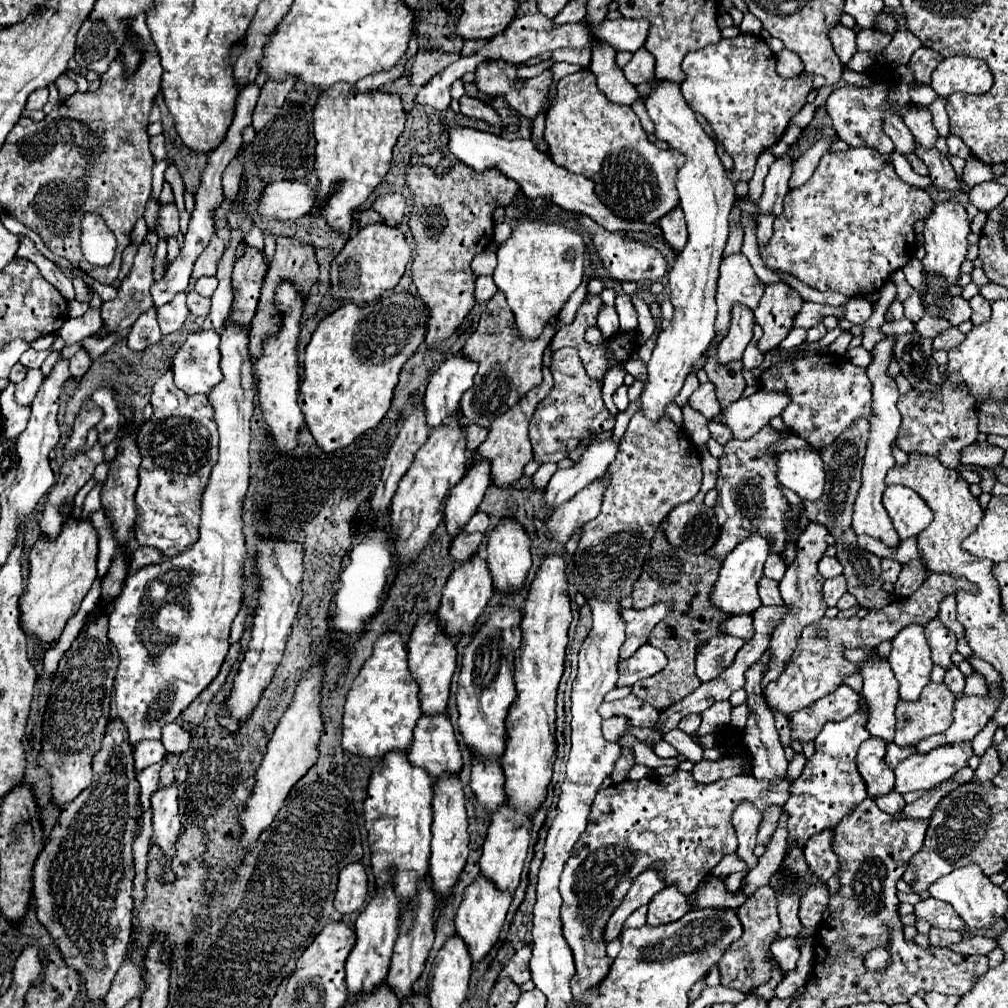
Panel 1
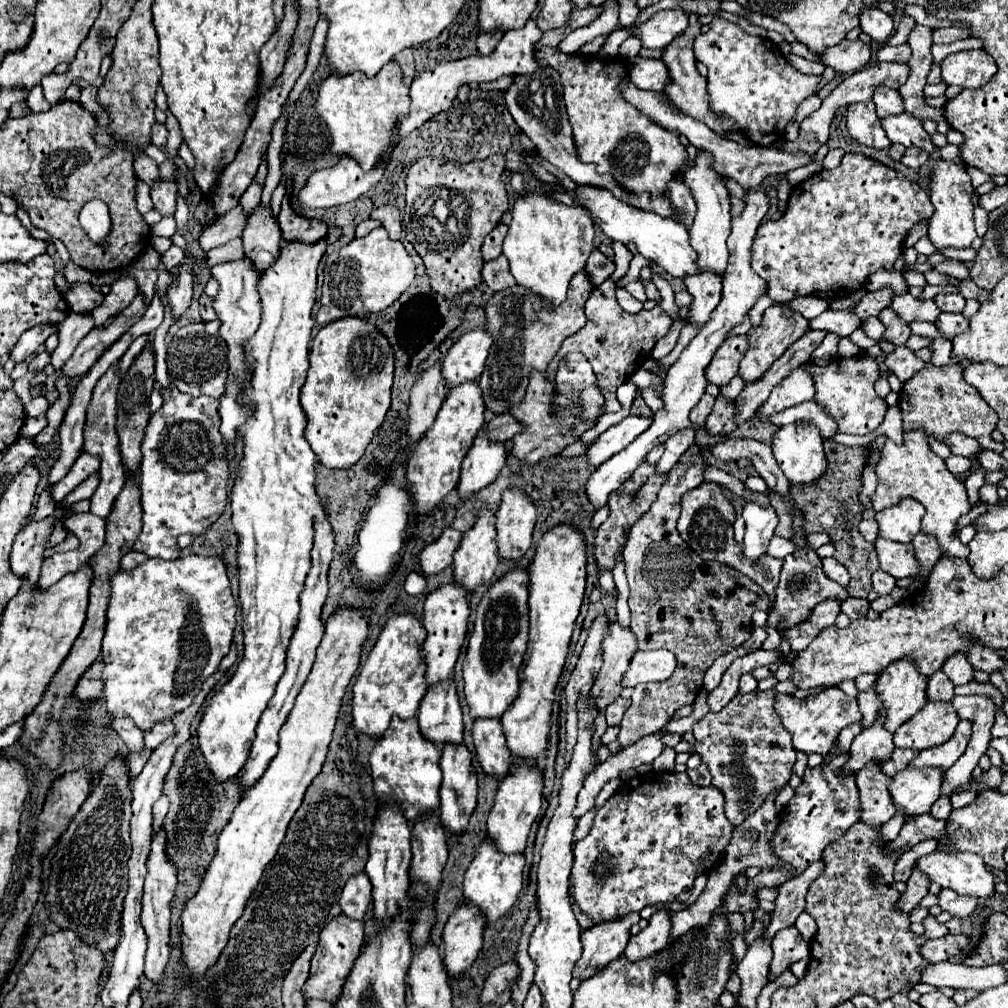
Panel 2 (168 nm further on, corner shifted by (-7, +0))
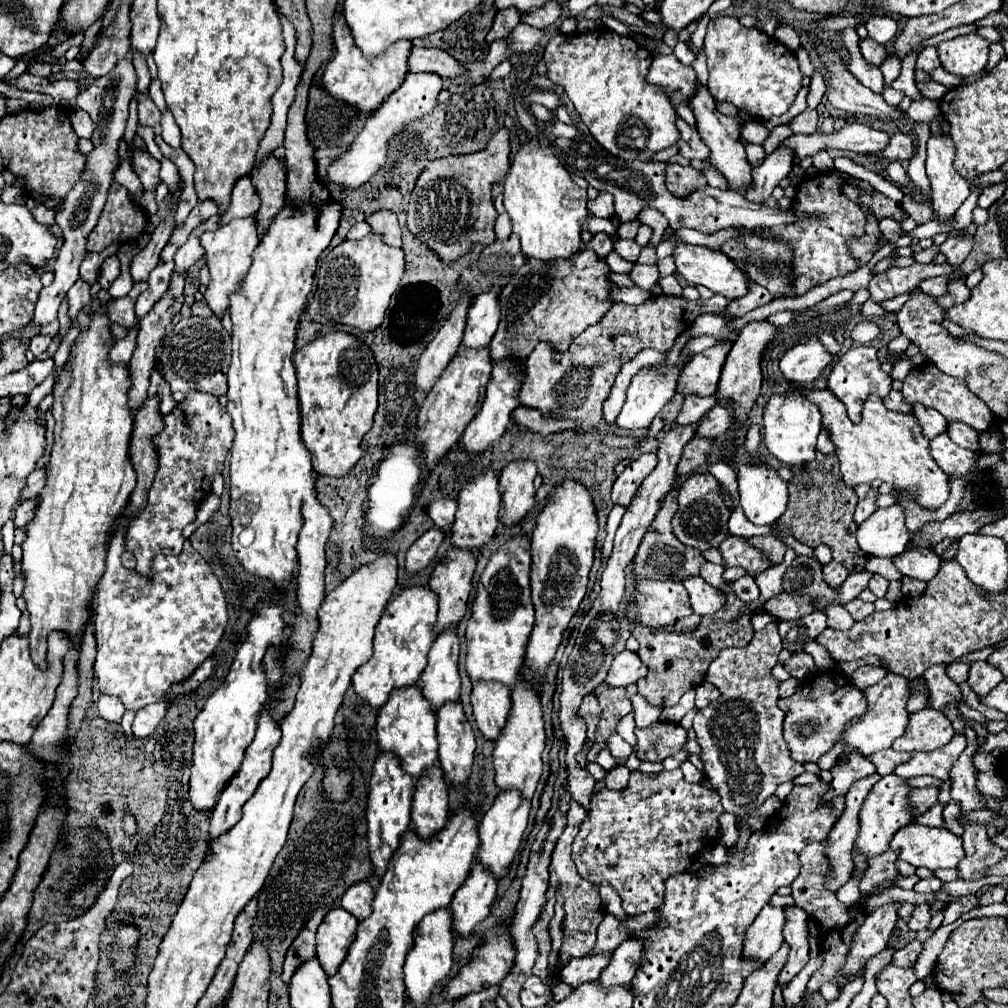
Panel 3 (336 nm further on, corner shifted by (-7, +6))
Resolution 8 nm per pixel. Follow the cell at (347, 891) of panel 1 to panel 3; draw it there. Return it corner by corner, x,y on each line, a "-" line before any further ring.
359,881
355,885
351,885
343,899
341,899
341,907
345,911
349,911
351,915
355,915
359,921
371,915
371,903
373,903
373,887
367,881

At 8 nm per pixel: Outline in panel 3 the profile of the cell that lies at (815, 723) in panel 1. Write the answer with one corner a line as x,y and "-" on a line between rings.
817,673
811,679
801,681
797,691
791,697
779,699
779,709
785,711
783,721
783,737
791,751
791,757
797,763
817,761
821,755
825,755
839,735
843,733
843,727
853,719
863,715
865,711
865,695
853,683
849,683
843,675
831,675
831,673

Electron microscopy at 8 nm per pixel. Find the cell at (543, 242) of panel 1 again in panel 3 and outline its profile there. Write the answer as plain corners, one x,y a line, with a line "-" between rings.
529,139
515,153
505,177
505,209
513,221
513,233
521,237
525,257
551,261
571,257
581,247
581,231
589,219
587,191
573,183
569,171
551,153
539,147
537,139

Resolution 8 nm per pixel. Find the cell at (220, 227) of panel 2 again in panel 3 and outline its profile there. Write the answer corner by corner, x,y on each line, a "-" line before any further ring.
241,177
235,187
233,187
233,195
231,195
231,205
229,211
223,215
223,225
229,223
231,219
237,217
247,217
255,211
259,211
259,195
255,191
255,187
251,185
249,177

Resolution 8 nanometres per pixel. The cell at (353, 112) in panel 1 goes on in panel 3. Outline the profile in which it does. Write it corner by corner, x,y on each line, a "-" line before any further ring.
337,13
333,19
333,39
335,39
335,55
327,63
323,73
323,87
329,95
349,105
355,105
361,113
367,113
375,109
379,103
383,103
387,95
399,89
399,85
407,75
407,57
413,47
411,41
393,43
387,51
383,51
383,55
367,59
355,45
355,39
351,39
351,31
343,19
343,13

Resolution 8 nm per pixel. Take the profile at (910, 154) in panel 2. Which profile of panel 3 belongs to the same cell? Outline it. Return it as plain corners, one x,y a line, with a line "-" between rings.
895,133
883,151
871,155
883,157
887,161
909,161
913,157
913,139
905,133

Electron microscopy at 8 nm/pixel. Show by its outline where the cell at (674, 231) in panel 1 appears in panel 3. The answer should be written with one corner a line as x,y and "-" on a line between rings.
667,165
665,169
665,185
677,197
691,195
697,187
705,183
705,175
691,165

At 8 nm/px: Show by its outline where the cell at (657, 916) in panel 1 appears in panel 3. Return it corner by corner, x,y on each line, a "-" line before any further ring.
637,939
623,941
611,955
611,963
603,969
603,975
595,981
601,987
615,987
615,985
631,985
631,979
641,961
643,943

